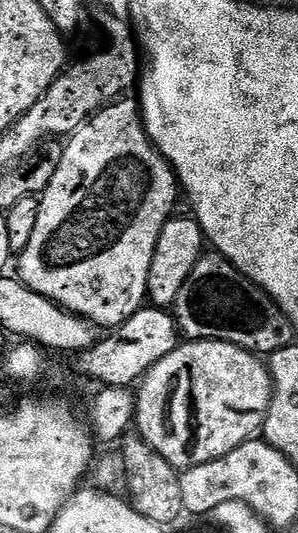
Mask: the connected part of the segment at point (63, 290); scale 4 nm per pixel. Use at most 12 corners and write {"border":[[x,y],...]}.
{"border":[[120,98],[72,132],[18,279],[100,330],[181,189]]}

